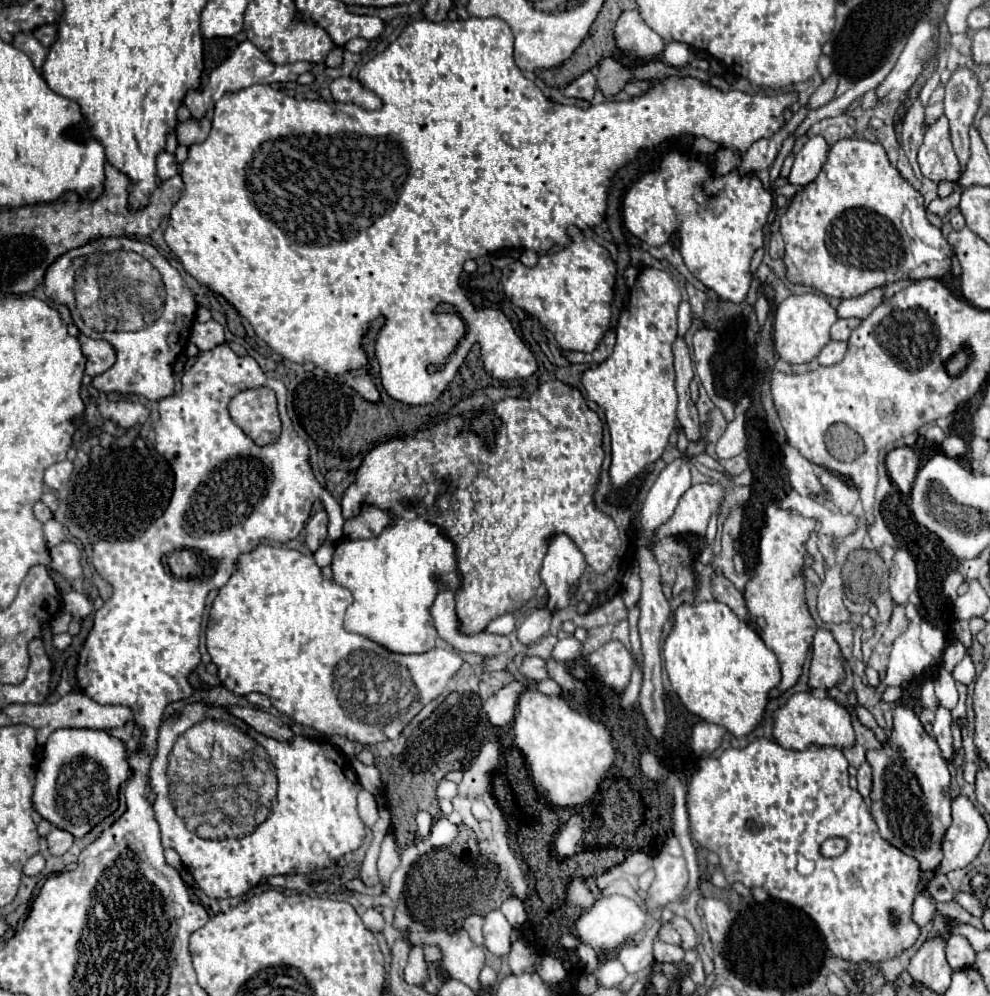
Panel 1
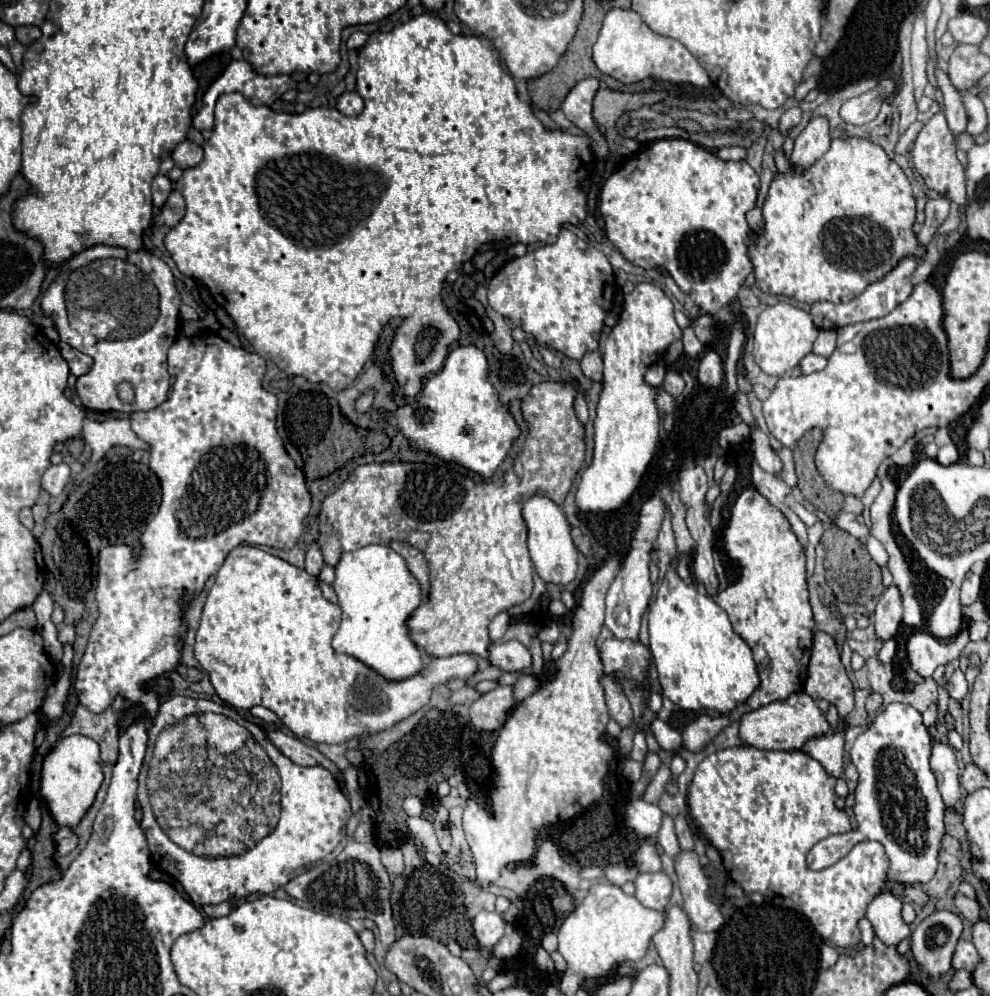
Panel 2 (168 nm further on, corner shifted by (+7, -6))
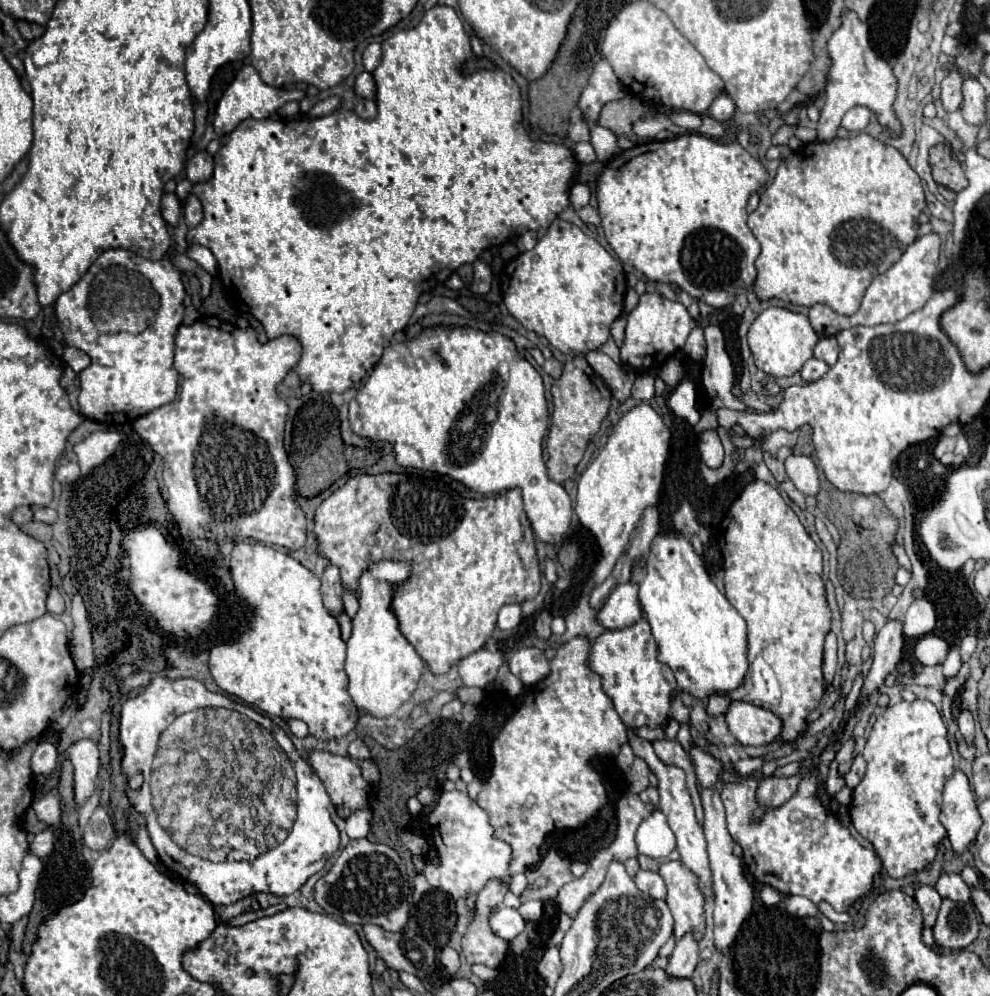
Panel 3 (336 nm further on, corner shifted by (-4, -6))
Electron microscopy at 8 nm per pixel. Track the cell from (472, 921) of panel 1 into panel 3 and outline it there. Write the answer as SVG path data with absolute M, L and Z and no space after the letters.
M449 946L443 948L441 954L439 954L439 960L441 960L441 964L445 966L445 970L449 974L457 974L457 970L459 970L459 952L455 948L449 948Z

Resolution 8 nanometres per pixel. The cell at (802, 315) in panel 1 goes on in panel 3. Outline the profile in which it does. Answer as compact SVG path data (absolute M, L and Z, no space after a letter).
M767 308L757 316L749 328L749 348L759 370L773 378L793 376L801 366L813 358L813 348L819 340L819 334L813 330L809 318L801 312L791 312L787 308Z

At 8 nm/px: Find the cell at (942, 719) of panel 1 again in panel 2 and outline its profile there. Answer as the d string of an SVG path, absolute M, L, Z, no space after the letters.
M932 742L930 764L938 780L938 788L946 810L954 810L956 804L960 802L960 784L958 784L958 764L952 748L942 742Z

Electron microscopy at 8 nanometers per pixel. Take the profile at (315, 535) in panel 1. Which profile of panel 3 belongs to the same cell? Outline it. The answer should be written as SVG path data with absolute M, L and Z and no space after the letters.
M329 564L323 570L321 594L323 594L323 602L329 608L329 612L333 612L337 616L343 610L343 600L341 600L343 586L341 586L341 578L339 578L339 568L333 564Z

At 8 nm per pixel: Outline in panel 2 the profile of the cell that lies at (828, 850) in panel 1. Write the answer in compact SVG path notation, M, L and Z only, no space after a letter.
M894 702L878 712L850 750L852 764L860 774L852 808L858 826L854 832L820 840L808 852L808 866L812 870L828 868L846 856L860 840L876 840L890 858L888 880L902 884L926 884L932 880L944 838L944 802L930 770L930 748L932 736L916 708Z

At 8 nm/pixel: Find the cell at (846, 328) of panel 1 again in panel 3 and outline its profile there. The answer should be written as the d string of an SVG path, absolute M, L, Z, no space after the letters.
M823 336L819 338L817 346L815 346L815 358L827 362L829 366L833 366L837 362L837 356L839 356L839 344L837 344L837 338L835 336Z

